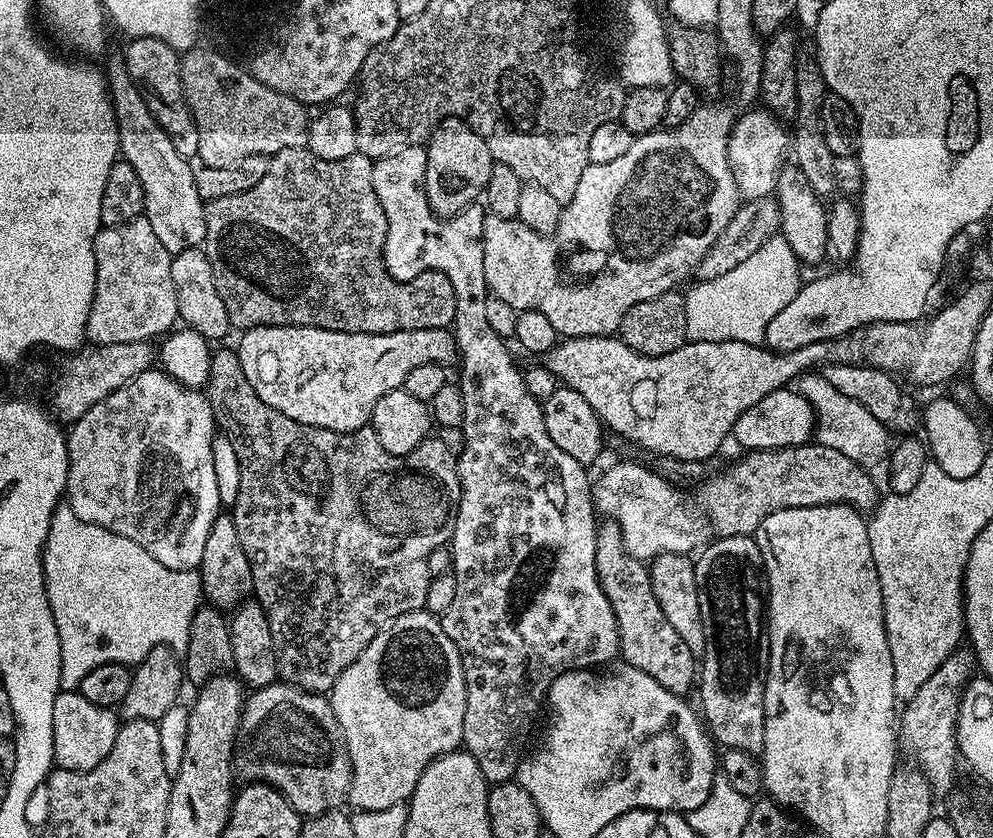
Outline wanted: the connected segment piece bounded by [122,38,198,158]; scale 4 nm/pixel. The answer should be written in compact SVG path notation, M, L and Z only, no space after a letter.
M132 38L127 41L128 49L122 52L124 64L128 67L130 78L142 90L146 98L146 106L150 106L150 114L166 130L170 142L174 142L174 150L189 158L198 157L198 126L194 122L192 112L182 90L182 74L180 73L181 53L175 48L166 46L158 38Z

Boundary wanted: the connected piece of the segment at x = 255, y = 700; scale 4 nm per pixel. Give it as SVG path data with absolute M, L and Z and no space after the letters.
M283 682L257 688L245 699L232 767L239 779L241 776L241 781L268 784L271 788L277 788L288 799L290 806L294 806L294 810L304 818L321 816L324 812L339 809L348 799L352 781L350 754L346 750L338 718L334 718L331 699L327 695L304 692Z

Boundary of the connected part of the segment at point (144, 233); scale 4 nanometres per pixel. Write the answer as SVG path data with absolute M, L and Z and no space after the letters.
M143 218L127 220L109 228L101 227L94 240L94 262L96 263L96 281L94 282L94 302L86 322L85 337L93 345L112 343L138 343L155 341L173 331L178 320L178 298L174 294L172 277L173 253L162 246L154 234L150 222Z

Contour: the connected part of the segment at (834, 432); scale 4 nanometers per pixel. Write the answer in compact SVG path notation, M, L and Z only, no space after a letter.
M817 379L813 388L803 389L803 396L812 404L816 414L814 436L819 443L830 446L830 450L839 450L850 458L850 462L861 464L863 468L875 469L875 464L883 465L888 459L890 443L888 444L889 429L878 418L874 418L859 402L850 399L824 380Z

